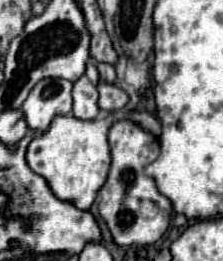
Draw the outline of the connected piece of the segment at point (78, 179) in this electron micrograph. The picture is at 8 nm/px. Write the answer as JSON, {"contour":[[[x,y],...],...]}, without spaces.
{"contour":[[[60,115],[52,121],[46,133],[34,137],[26,151],[26,161],[30,169],[42,175],[52,189],[52,193],[72,203],[80,211],[90,211],[98,191],[102,189],[108,169],[110,169],[110,149],[108,149],[108,129],[114,117],[106,115],[94,121],[80,121],[74,115]]]}

